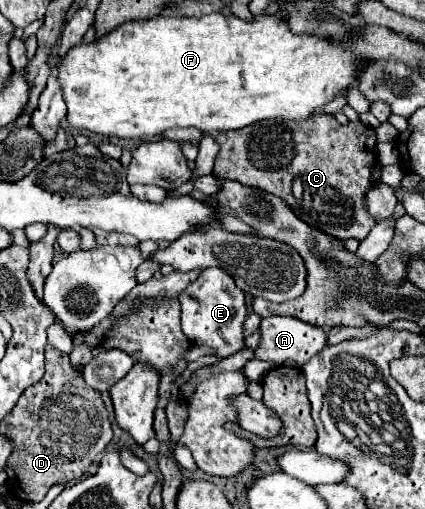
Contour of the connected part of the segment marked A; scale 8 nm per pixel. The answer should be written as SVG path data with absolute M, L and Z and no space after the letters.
M274 315L274 317L262 319L260 323L260 345L254 349L254 357L260 361L272 361L276 365L294 361L302 367L304 363L308 363L308 359L312 359L312 355L318 355L324 349L324 345L328 345L324 329L302 323L300 319Z

